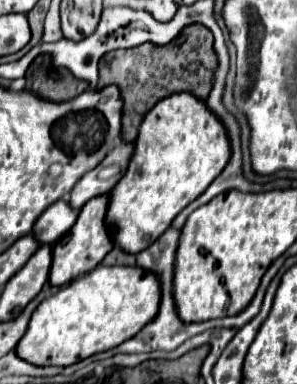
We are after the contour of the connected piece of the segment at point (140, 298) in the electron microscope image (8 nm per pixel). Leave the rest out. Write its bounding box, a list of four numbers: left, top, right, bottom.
[17,267,161,365]

